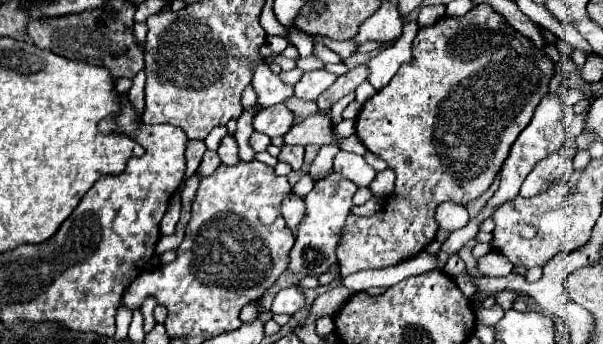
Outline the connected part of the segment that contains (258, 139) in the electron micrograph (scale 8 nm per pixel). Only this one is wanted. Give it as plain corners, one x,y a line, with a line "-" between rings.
253,132
251,138
249,138
249,144
251,144
251,148
253,148
255,152
263,152
263,150
267,150
267,146
271,144
271,138
265,136
265,134
261,134
261,132

